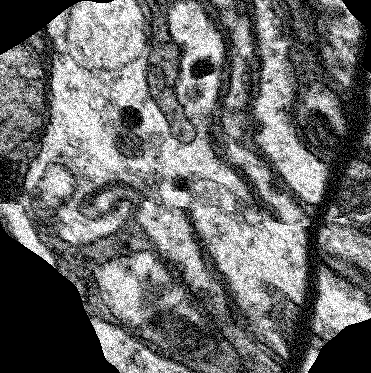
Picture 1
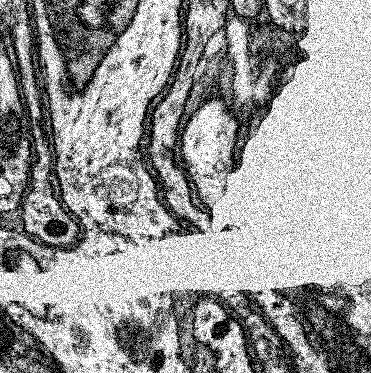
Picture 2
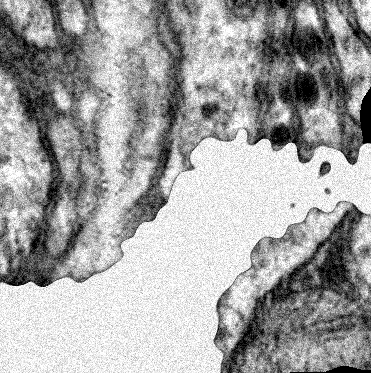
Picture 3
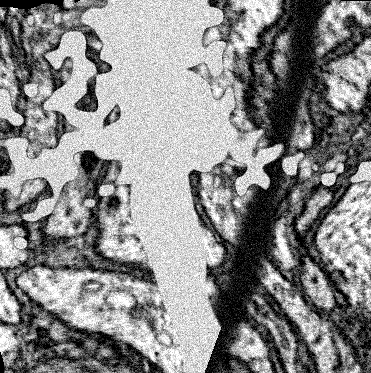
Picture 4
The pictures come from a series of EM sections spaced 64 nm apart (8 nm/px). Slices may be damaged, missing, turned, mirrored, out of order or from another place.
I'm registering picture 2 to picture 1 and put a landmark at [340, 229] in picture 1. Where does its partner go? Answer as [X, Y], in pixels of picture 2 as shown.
[212, 34]

